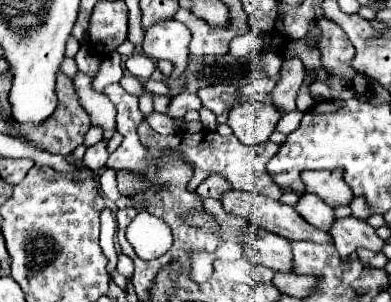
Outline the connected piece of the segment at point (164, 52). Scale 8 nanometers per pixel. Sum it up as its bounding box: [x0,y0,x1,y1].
[142,18,190,98]

